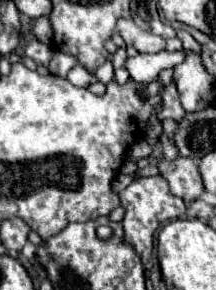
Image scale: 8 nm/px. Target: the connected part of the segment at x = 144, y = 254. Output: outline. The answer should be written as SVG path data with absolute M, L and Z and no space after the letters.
M137 178L131 186L127 186L123 192L119 192L121 206L127 210L123 218L125 228L125 242L133 244L137 254L141 256L145 268L151 268L151 250L153 250L153 234L159 228L159 224L177 220L185 214L185 202L181 198L175 198L169 192L169 186L163 178Z

